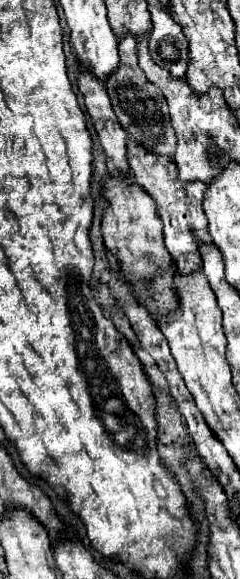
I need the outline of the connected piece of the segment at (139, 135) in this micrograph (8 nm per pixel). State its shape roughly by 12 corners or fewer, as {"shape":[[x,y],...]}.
{"shape":[[136,38],[118,40],[106,78],[122,128],[174,158],[166,100],[138,66]]}

